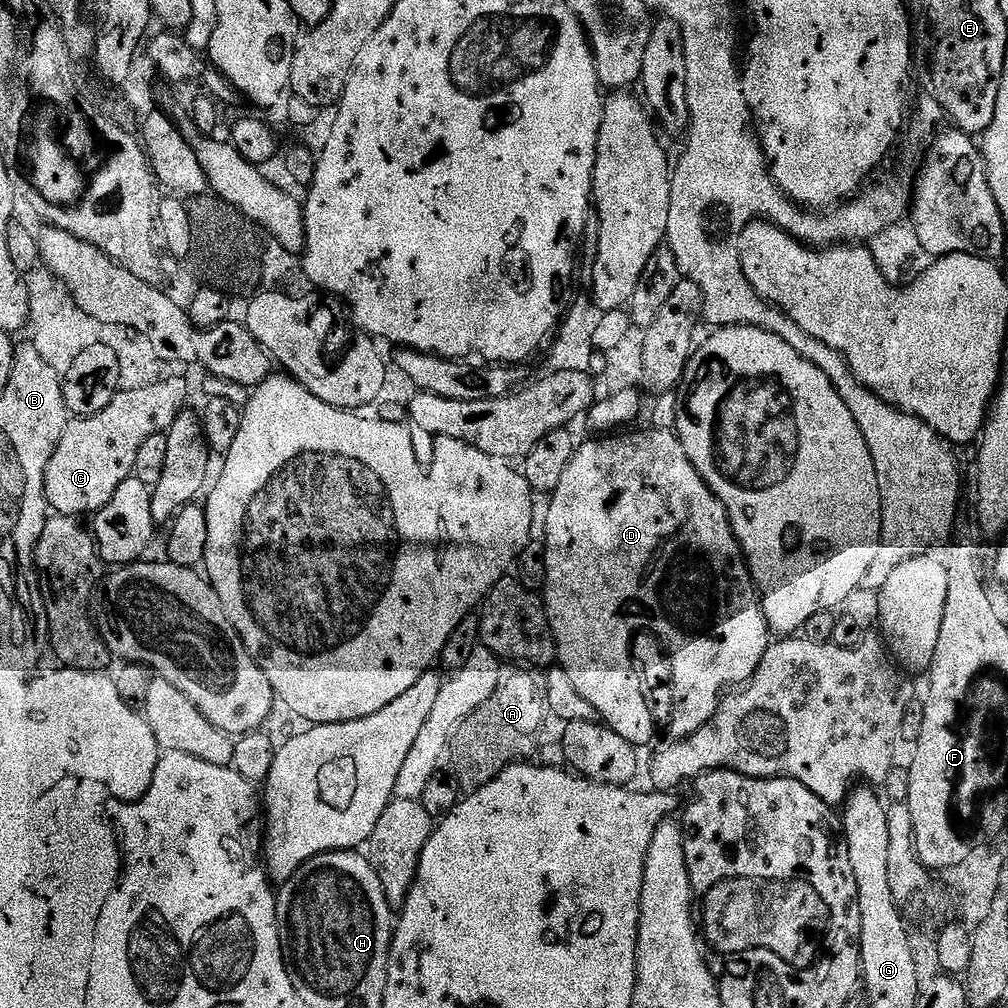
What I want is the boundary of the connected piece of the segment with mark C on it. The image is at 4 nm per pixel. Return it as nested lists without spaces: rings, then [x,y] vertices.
[[[172,376],[169,380],[146,382],[141,389],[120,390],[108,406],[100,413],[83,418],[69,419],[64,437],[56,444],[54,454],[44,471],[44,496],[48,499],[48,507],[53,513],[73,518],[84,518],[89,514],[100,512],[114,498],[114,490],[122,486],[128,477],[134,473],[134,458],[138,458],[138,450],[146,438],[157,434],[164,434],[180,412],[185,410],[184,399],[188,396],[188,384],[178,377]]]

